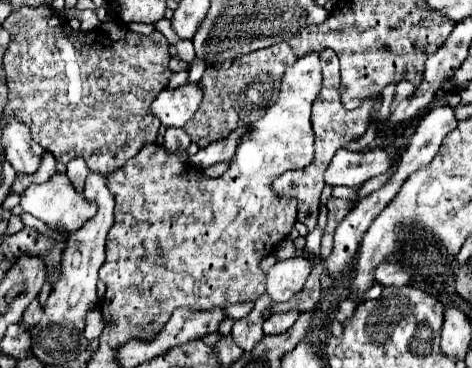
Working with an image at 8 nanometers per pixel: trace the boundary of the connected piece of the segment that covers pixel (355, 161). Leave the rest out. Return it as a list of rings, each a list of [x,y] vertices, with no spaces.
[[[384,147],[382,151],[376,149],[372,155],[358,155],[348,149],[336,151],[328,171],[326,171],[326,183],[328,185],[348,185],[356,187],[368,181],[374,175],[380,175],[390,169],[390,147]]]

